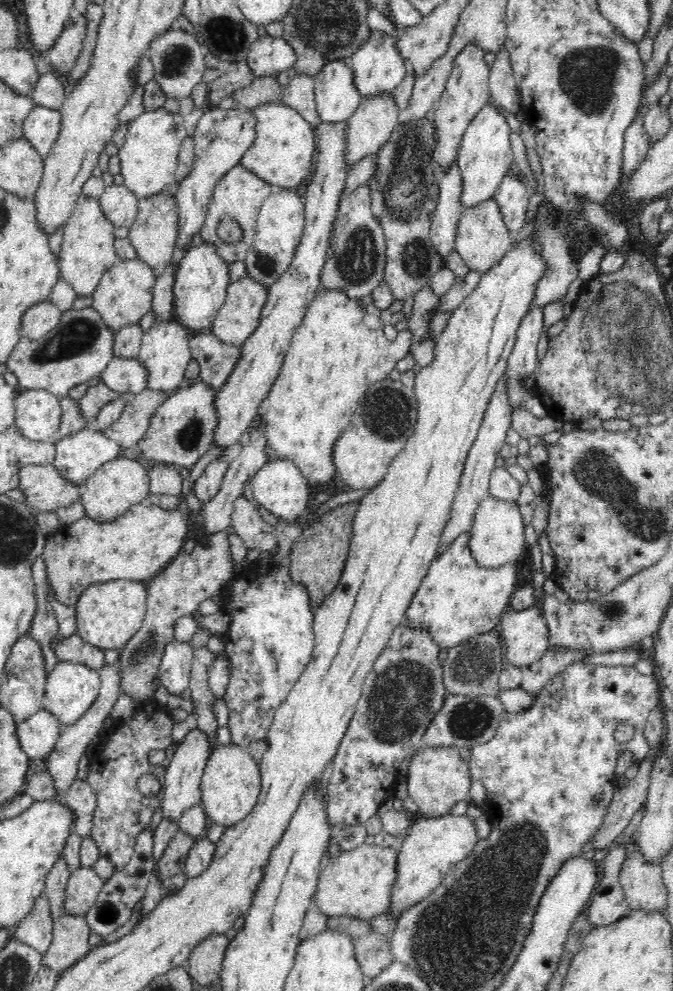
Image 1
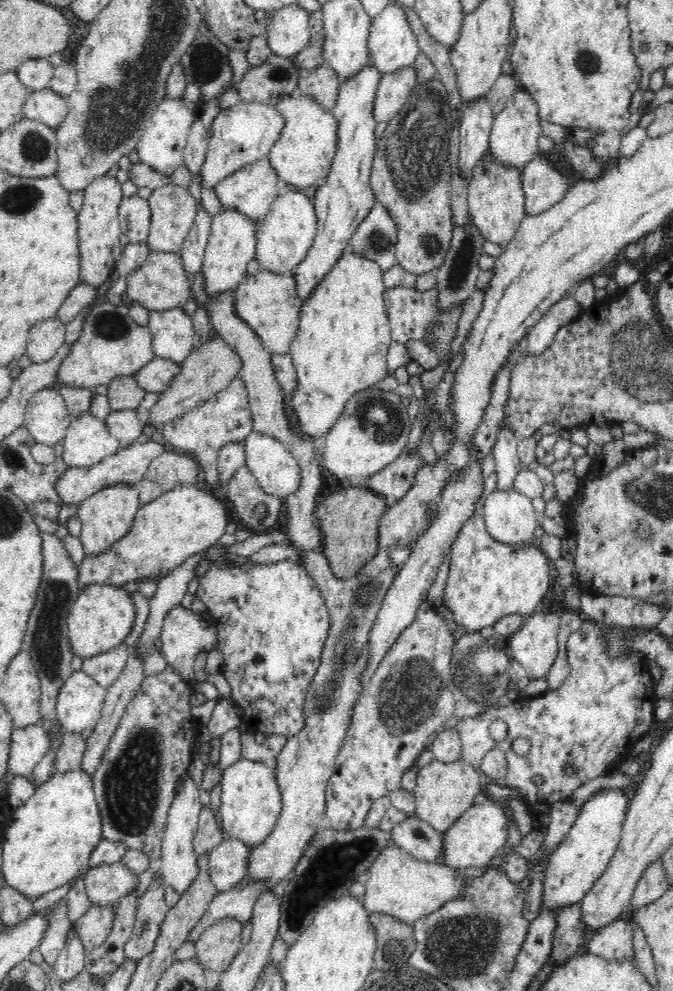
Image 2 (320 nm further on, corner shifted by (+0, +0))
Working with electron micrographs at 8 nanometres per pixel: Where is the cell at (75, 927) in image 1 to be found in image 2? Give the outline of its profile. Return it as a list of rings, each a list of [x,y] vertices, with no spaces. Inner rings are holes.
[[[93,905],[84,916],[73,923],[84,950],[92,950],[106,940],[114,924],[114,910],[113,906]]]

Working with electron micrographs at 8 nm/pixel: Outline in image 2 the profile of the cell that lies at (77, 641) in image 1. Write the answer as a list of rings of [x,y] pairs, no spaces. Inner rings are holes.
[[[122,642],[109,651],[83,659],[81,670],[92,677],[100,686],[110,688],[123,671],[131,646]]]

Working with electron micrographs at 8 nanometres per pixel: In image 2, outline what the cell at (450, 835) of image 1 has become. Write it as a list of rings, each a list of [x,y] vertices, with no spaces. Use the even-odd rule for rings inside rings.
[[[487,800],[480,806],[468,808],[452,827],[443,834],[442,864],[452,868],[486,867],[499,853],[508,838],[509,819],[512,814],[505,804]]]

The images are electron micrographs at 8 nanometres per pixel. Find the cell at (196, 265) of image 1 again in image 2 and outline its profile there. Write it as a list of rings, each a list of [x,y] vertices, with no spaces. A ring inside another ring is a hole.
[[[222,208],[213,216],[201,266],[209,302],[212,302],[212,298],[216,298],[220,292],[232,292],[244,282],[248,275],[247,264],[255,259],[256,230],[258,222],[252,221],[236,209]]]

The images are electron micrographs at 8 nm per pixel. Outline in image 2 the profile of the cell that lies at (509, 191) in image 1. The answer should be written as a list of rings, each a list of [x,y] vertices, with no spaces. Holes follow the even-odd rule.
[[[536,156],[521,169],[526,214],[535,215],[548,210],[564,198],[570,189],[568,178],[546,157]]]

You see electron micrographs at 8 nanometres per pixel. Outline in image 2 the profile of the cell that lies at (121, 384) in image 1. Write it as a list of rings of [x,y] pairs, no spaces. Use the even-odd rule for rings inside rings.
[[[154,357],[152,362],[142,366],[134,374],[134,377],[136,377],[136,381],[142,390],[160,393],[170,386],[170,382],[178,374],[178,370],[180,370],[180,364],[170,359]]]

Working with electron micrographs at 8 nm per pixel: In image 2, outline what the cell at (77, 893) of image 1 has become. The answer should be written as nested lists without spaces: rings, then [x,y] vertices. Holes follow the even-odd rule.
[[[112,863],[84,870],[85,888],[93,905],[114,906],[137,888],[137,874],[124,863]]]

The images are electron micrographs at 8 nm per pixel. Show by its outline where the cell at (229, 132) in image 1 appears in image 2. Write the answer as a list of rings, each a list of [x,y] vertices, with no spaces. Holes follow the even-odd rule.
[[[240,102],[226,110],[221,110],[212,120],[208,136],[208,150],[204,164],[200,168],[203,187],[215,188],[229,174],[247,164],[268,157],[271,148],[280,138],[284,128],[284,117],[275,106],[259,102]]]

